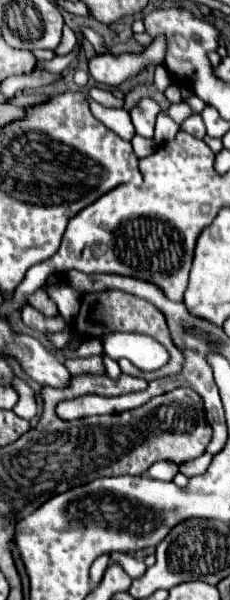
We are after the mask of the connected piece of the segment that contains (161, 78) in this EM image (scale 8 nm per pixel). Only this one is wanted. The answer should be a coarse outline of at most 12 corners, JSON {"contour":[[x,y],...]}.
{"contour":[[164,65],[156,66],[154,84],[161,92],[171,84]]}

